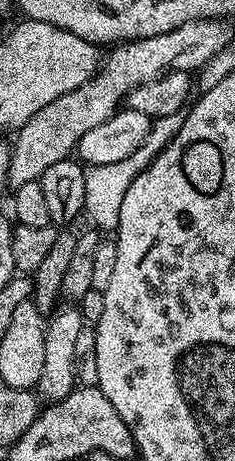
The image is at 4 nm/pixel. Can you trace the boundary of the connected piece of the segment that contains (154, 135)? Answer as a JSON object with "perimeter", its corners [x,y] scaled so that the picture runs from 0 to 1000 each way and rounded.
{"perimeter":[[[762,241],[715,252],[664,256],[643,271],[643,284],[617,297],[617,315],[566,332],[566,341],[532,341],[532,349],[498,349],[481,358],[413,358],[409,362],[370,362],[362,384],[362,466],[387,473],[409,495],[426,503],[485,503],[506,490],[506,456],[515,436],[532,436],[532,410],[566,401],[566,393],[621,367],[655,345],[706,323],[736,297],[770,280],[779,269],[783,243]]]}

